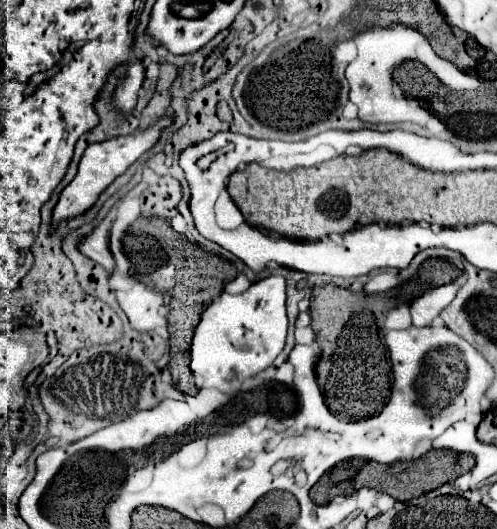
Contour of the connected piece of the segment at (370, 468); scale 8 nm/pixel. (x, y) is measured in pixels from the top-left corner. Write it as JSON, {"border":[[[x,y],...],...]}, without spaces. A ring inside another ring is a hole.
{"border":[[[430,450],[428,454],[424,454],[418,460],[412,462],[396,462],[396,464],[380,464],[380,462],[366,462],[364,468],[350,480],[350,484],[354,488],[376,488],[384,494],[390,494],[396,500],[410,500],[416,496],[422,496],[446,482],[456,480],[458,476],[462,476],[464,472],[468,472],[474,466],[474,456],[472,454],[460,454],[454,450]],[[400,470],[400,474],[398,474]]]}

